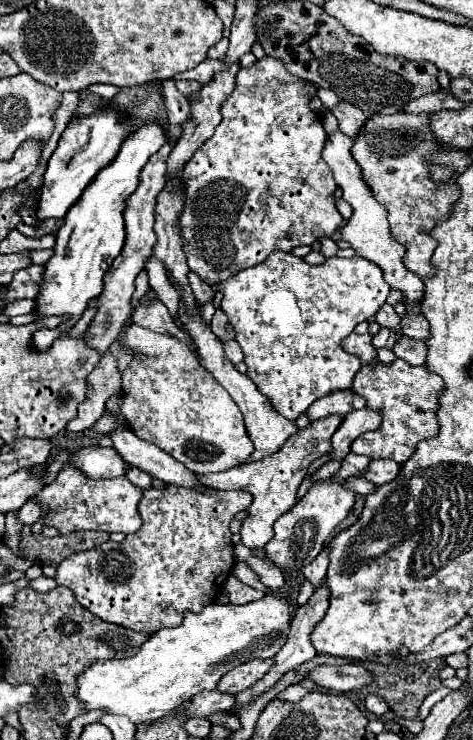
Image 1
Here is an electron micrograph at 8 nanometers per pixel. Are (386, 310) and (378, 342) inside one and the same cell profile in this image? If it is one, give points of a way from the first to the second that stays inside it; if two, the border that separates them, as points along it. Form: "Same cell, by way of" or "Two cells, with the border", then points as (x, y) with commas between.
Two cells, with the border (382, 328), (387, 328), (391, 331), (396, 332), (398, 340)

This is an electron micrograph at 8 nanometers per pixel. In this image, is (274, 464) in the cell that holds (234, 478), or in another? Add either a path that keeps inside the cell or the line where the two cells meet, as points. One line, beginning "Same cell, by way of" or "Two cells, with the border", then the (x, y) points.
Same cell, by way of (254, 467)

